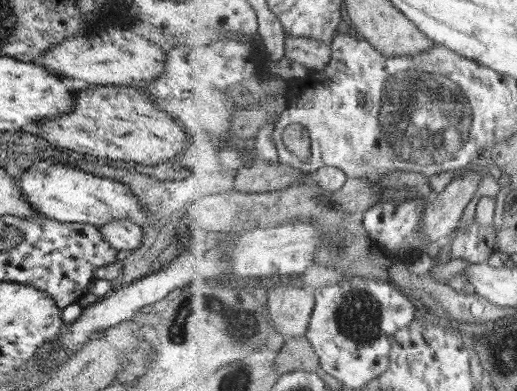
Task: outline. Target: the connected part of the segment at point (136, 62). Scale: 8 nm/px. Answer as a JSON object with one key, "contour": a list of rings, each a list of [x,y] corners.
{"contour":[[[127,25],[114,28],[105,28],[95,34],[59,40],[59,44],[51,45],[43,51],[41,60],[38,59],[35,64],[41,65],[43,69],[47,69],[49,73],[55,73],[61,79],[71,79],[83,81],[91,84],[99,85],[127,85],[129,86],[145,86],[151,80],[157,80],[163,72],[163,66],[167,62],[167,51],[162,51],[152,42],[143,39],[141,36],[134,34]]]}

